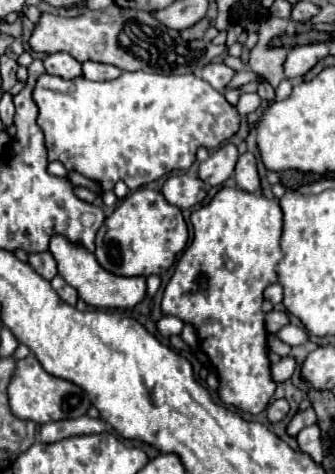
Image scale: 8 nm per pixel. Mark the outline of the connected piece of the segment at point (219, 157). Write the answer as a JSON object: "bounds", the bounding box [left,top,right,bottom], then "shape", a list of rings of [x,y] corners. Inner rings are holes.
{"bounds":[199,143,239,185],"shape":[[[233,143],[221,145],[215,153],[209,155],[207,161],[199,165],[199,179],[207,185],[223,185],[223,181],[227,181],[233,175],[237,159],[239,153]]]}

